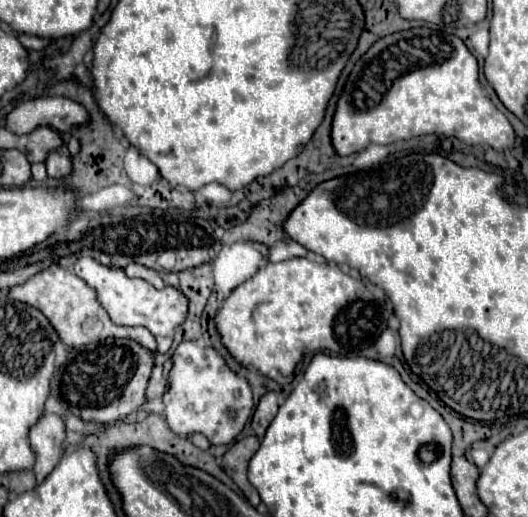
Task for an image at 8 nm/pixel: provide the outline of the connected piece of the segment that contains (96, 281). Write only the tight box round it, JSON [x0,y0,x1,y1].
[73,257,187,353]

